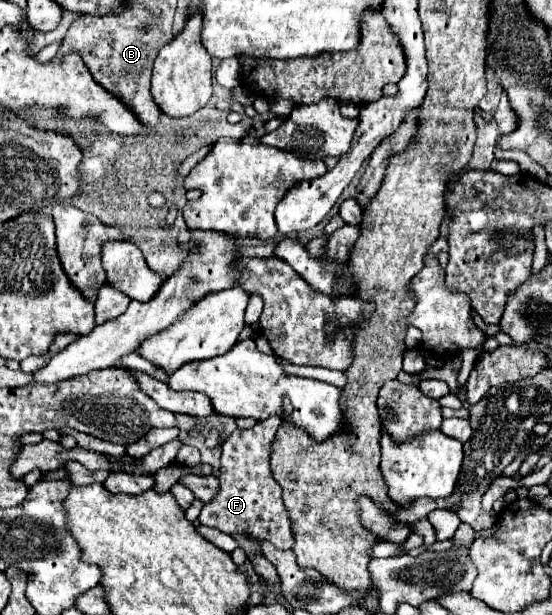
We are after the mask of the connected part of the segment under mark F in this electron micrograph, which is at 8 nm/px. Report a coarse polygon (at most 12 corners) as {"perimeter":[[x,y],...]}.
{"perimeter":[[278,416],[222,444],[200,524],[292,548],[270,452]]}

